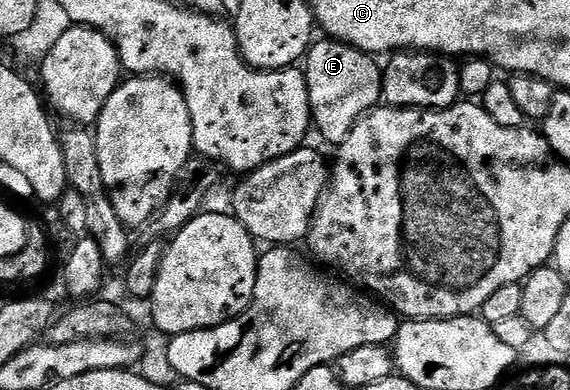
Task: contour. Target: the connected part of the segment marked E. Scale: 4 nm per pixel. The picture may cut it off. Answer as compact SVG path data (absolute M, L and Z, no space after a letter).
M327 36L321 37L321 39L321 42L320 39L313 41L312 45L308 47L307 55L302 62L302 69L310 96L310 112L315 129L320 129L320 134L326 141L338 144L348 134L349 128L357 121L360 114L367 113L381 101L380 72L382 66L373 55L358 49L357 46L351 46L348 42L338 42Z

